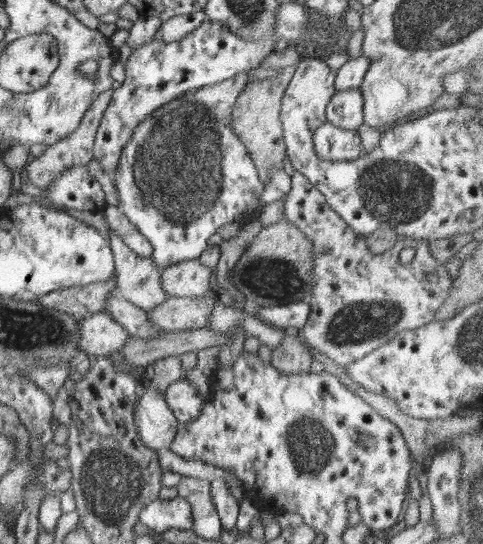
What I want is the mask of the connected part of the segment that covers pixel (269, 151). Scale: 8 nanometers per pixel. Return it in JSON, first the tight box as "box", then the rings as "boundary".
{"box":[231,65,297,186],"boundary":[[[297,65],[281,69],[277,76],[264,81],[247,83],[232,111],[231,127],[235,135],[245,144],[249,157],[258,169],[259,177],[266,186],[271,169],[283,169],[286,157],[284,129],[280,120],[281,101]]]}

